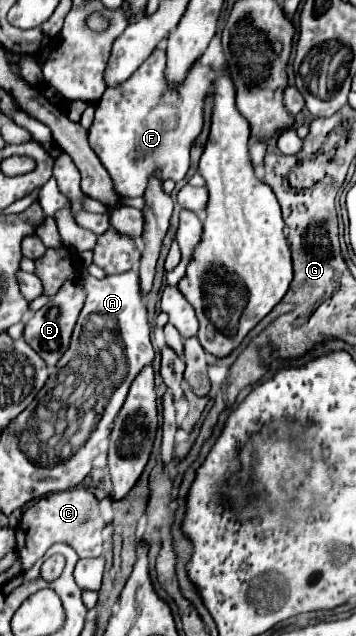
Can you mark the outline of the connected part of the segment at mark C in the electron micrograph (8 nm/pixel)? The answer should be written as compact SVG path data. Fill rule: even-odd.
M72 488L42 496L36 504L30 506L30 510L22 514L22 520L24 518L28 528L24 532L16 532L16 554L22 562L22 570L32 568L32 564L40 560L52 544L58 542L74 548L80 558L102 556L102 530L106 528L106 522L100 516L100 500L86 488Z

